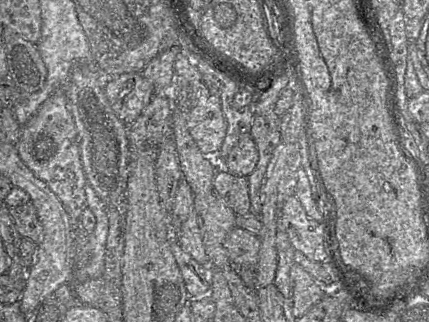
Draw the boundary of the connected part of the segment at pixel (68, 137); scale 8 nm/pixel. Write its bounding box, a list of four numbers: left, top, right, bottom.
[16,88,87,228]

